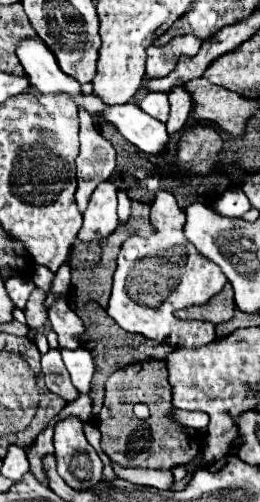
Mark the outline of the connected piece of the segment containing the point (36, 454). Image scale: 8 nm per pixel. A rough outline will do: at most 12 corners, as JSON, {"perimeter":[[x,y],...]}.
{"perimeter":[[53,424],[27,448],[31,472],[47,484],[43,458],[53,454]]}

